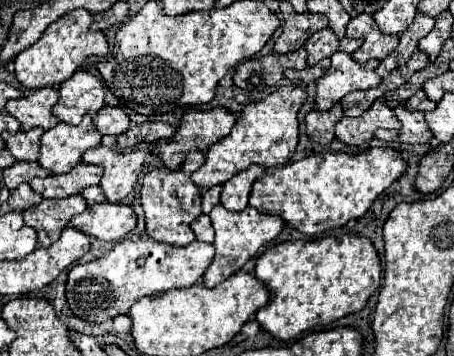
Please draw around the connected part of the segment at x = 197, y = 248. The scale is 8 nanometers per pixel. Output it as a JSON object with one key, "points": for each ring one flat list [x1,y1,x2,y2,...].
{"points":[[126,238,104,256,86,264,76,264,68,272,66,300,78,318,88,322,106,322,120,314,128,314,130,306,144,296,200,282,212,258,214,246,208,242,194,240,190,246,178,248,152,238]]}

